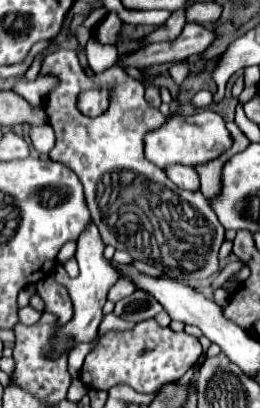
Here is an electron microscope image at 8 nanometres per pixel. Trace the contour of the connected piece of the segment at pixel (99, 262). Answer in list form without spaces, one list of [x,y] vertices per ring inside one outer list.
[[[91,223],[85,227],[85,231],[79,235],[77,239],[77,253],[75,253],[75,259],[79,263],[79,277],[70,278],[64,267],[58,265],[54,271],[53,278],[62,285],[67,287],[69,295],[71,295],[71,301],[73,301],[73,317],[67,325],[61,327],[61,331],[55,335],[55,341],[57,341],[57,355],[63,351],[63,345],[65,341],[69,341],[71,337],[75,345],[79,343],[89,343],[95,339],[97,335],[97,327],[101,323],[101,315],[103,315],[103,305],[107,301],[107,293],[109,289],[115,285],[115,281],[119,281],[119,273],[117,269],[113,269],[113,265],[103,257],[103,241],[99,237],[99,231],[97,227]]]

